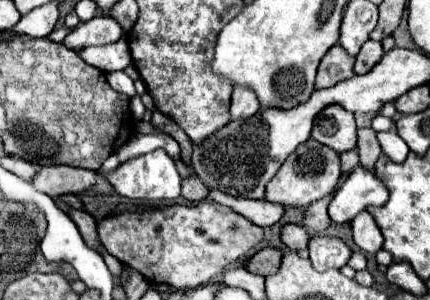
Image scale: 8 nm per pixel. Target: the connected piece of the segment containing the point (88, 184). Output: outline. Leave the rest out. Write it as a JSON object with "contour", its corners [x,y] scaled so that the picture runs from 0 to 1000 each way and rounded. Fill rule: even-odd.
{"contour":[[[107,553],[84,580],[79,613],[88,633],[116,647],[121,660],[140,660],[149,647],[195,647],[223,613],[223,587],[223,567],[172,553]]]}

